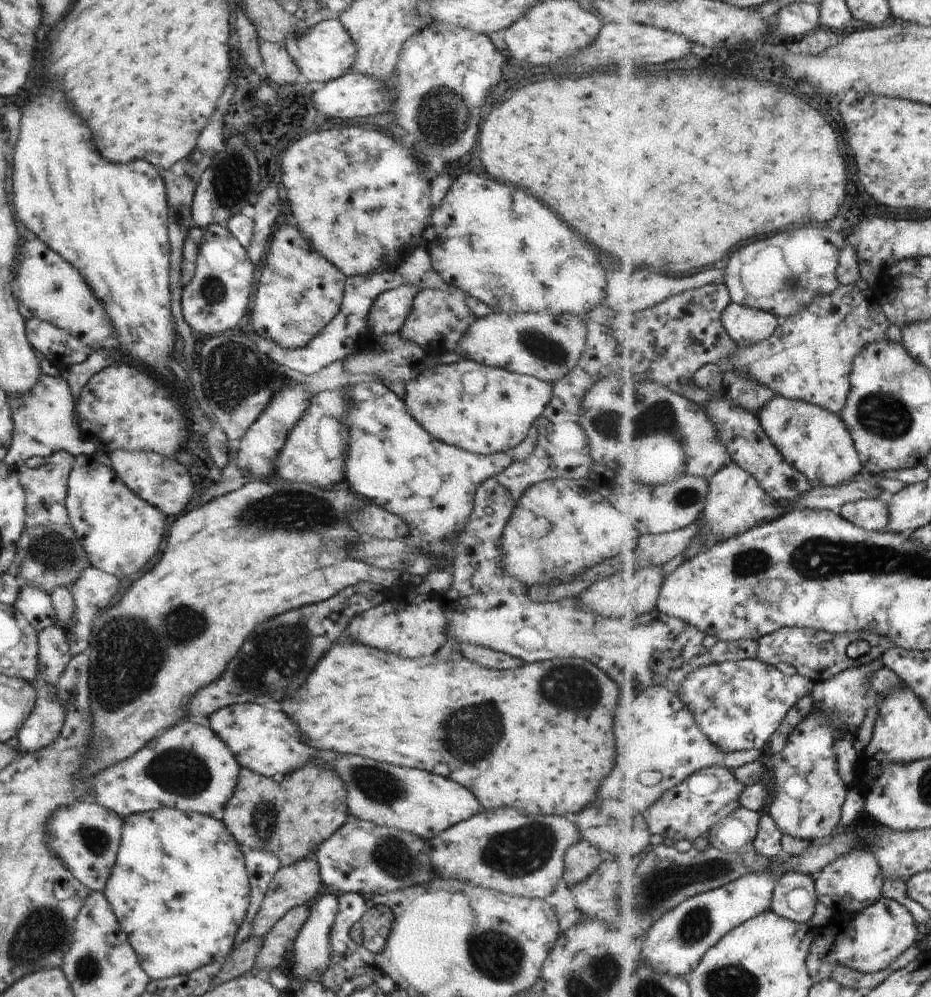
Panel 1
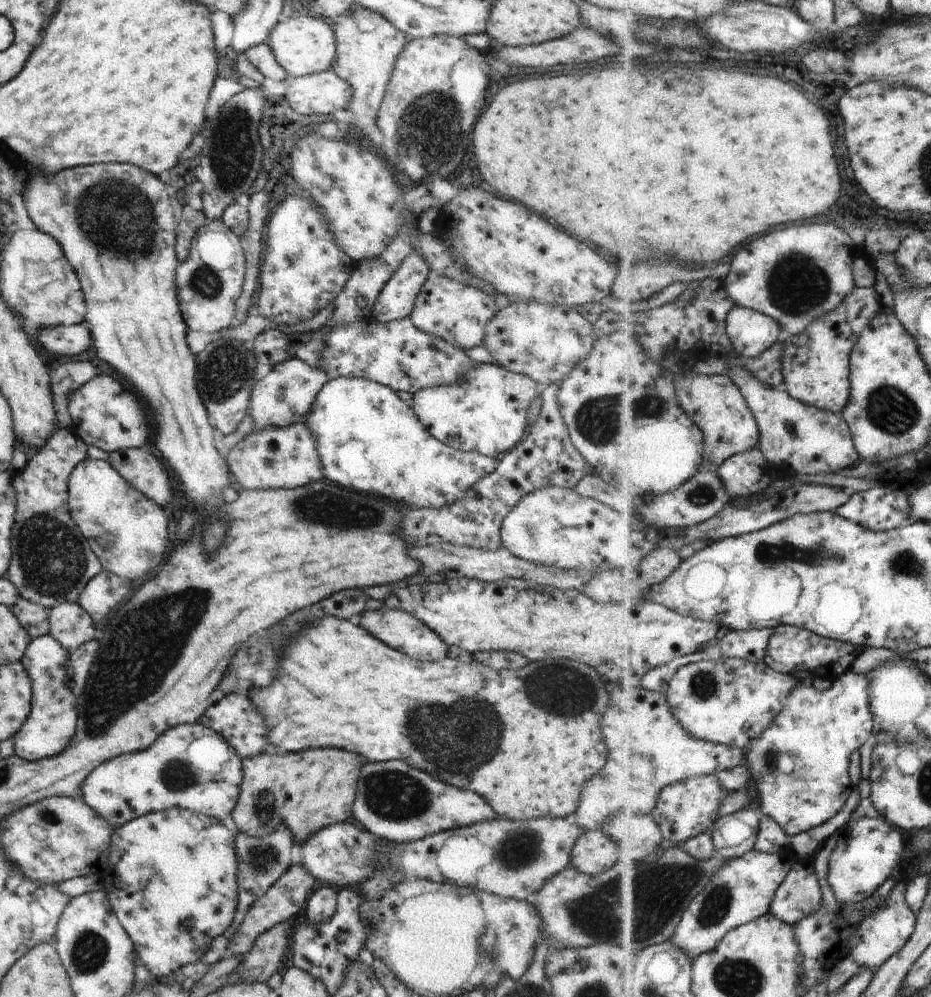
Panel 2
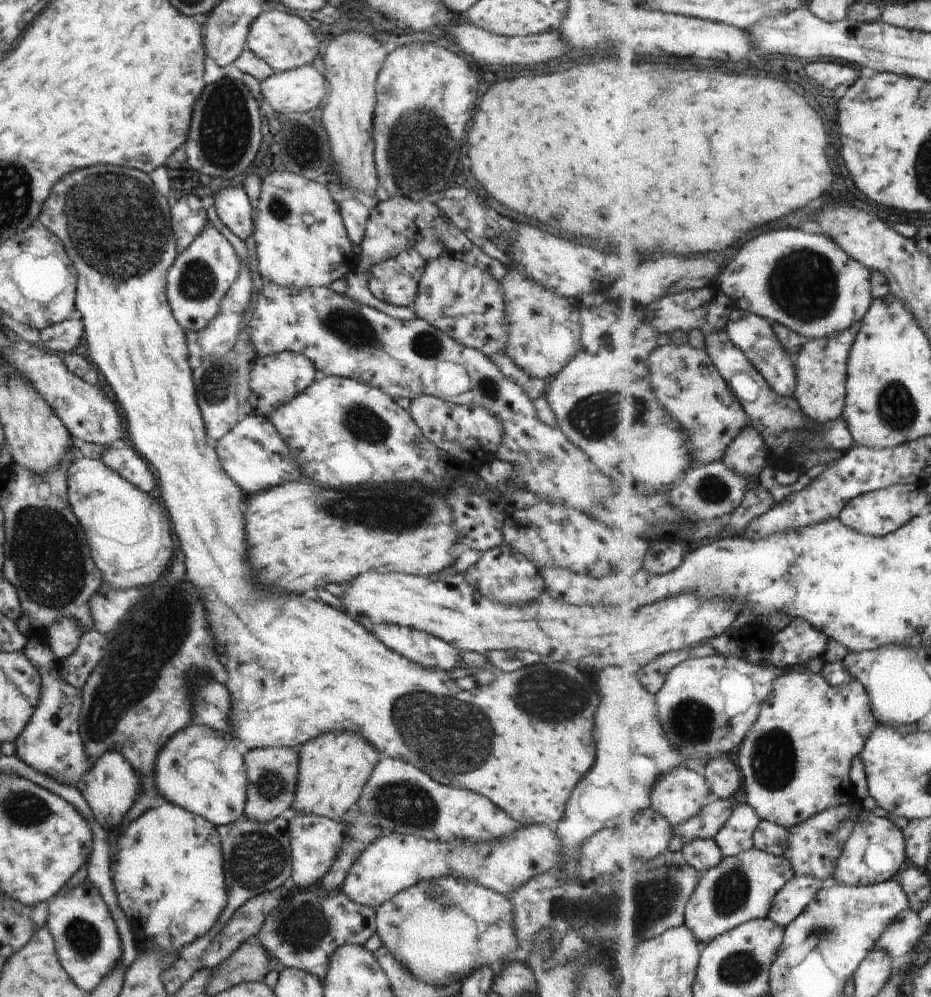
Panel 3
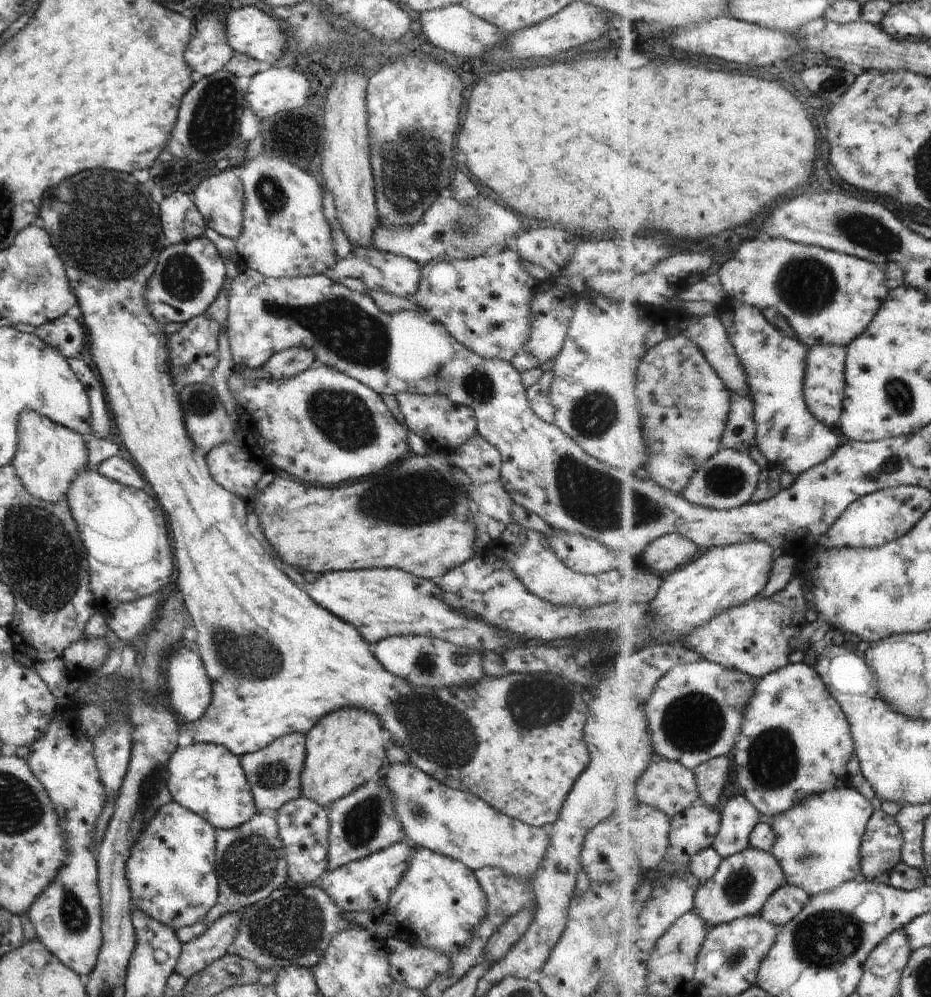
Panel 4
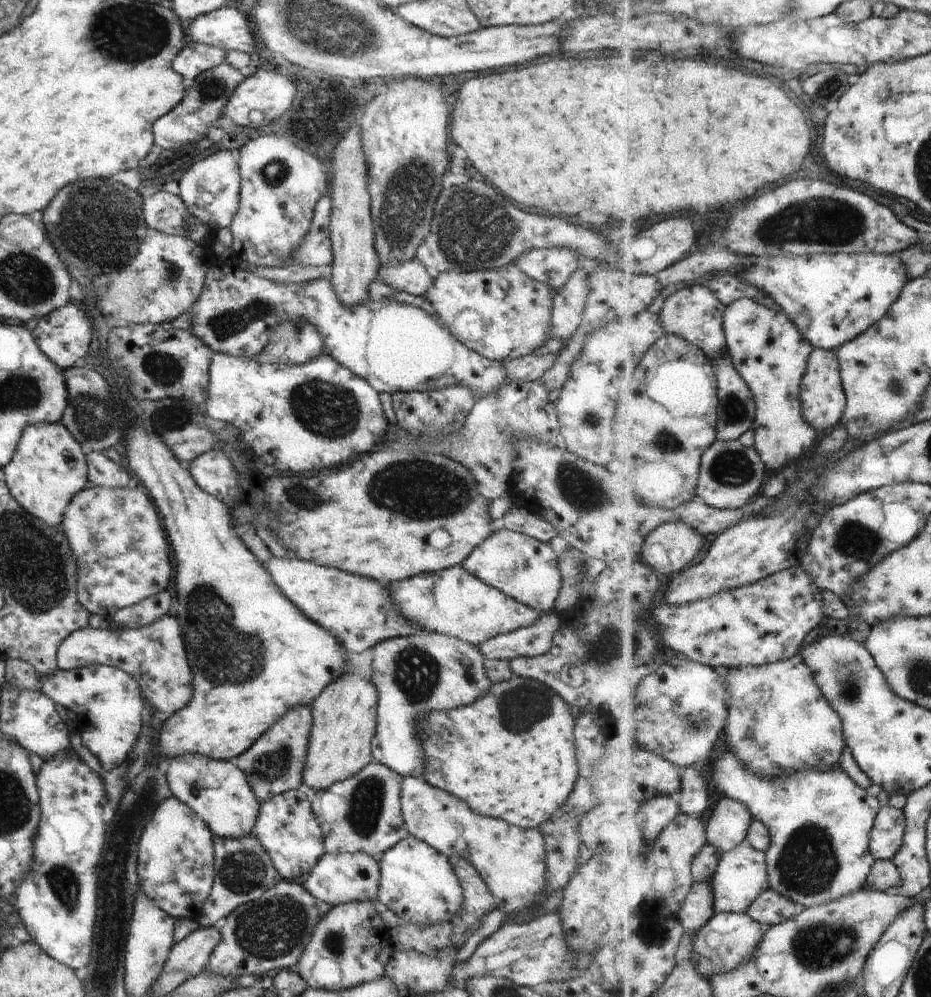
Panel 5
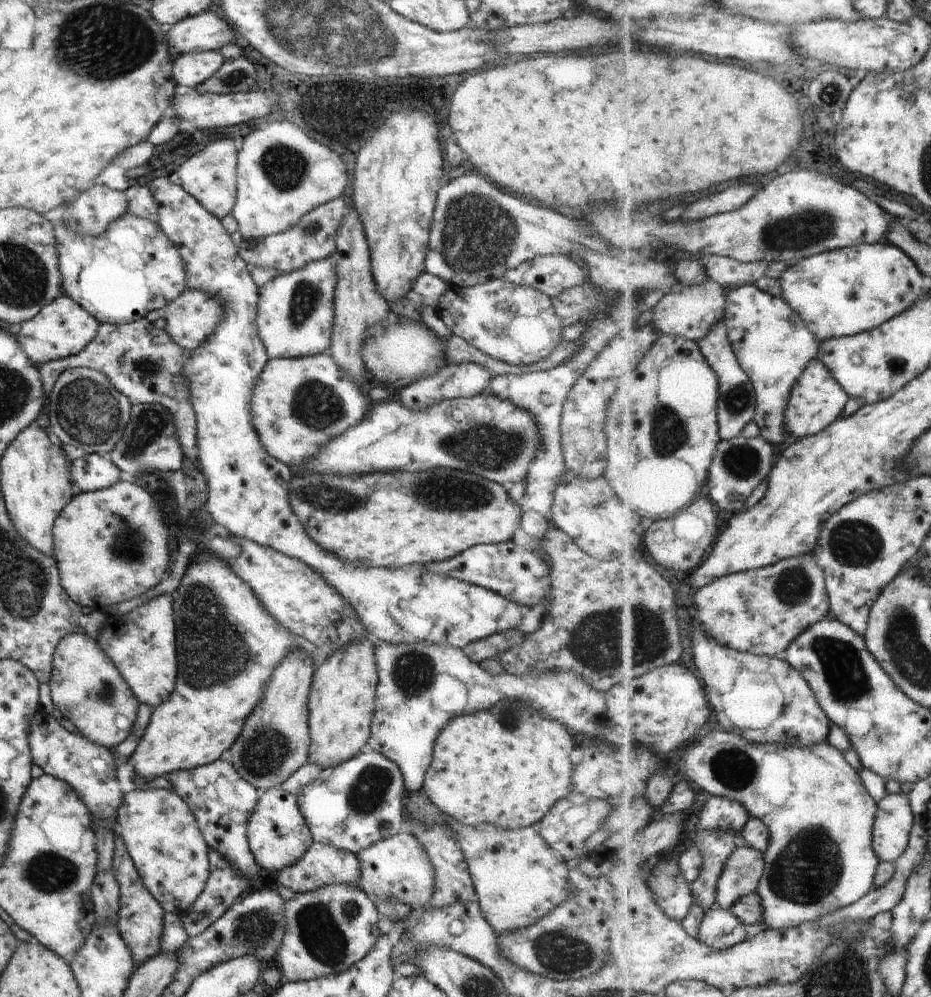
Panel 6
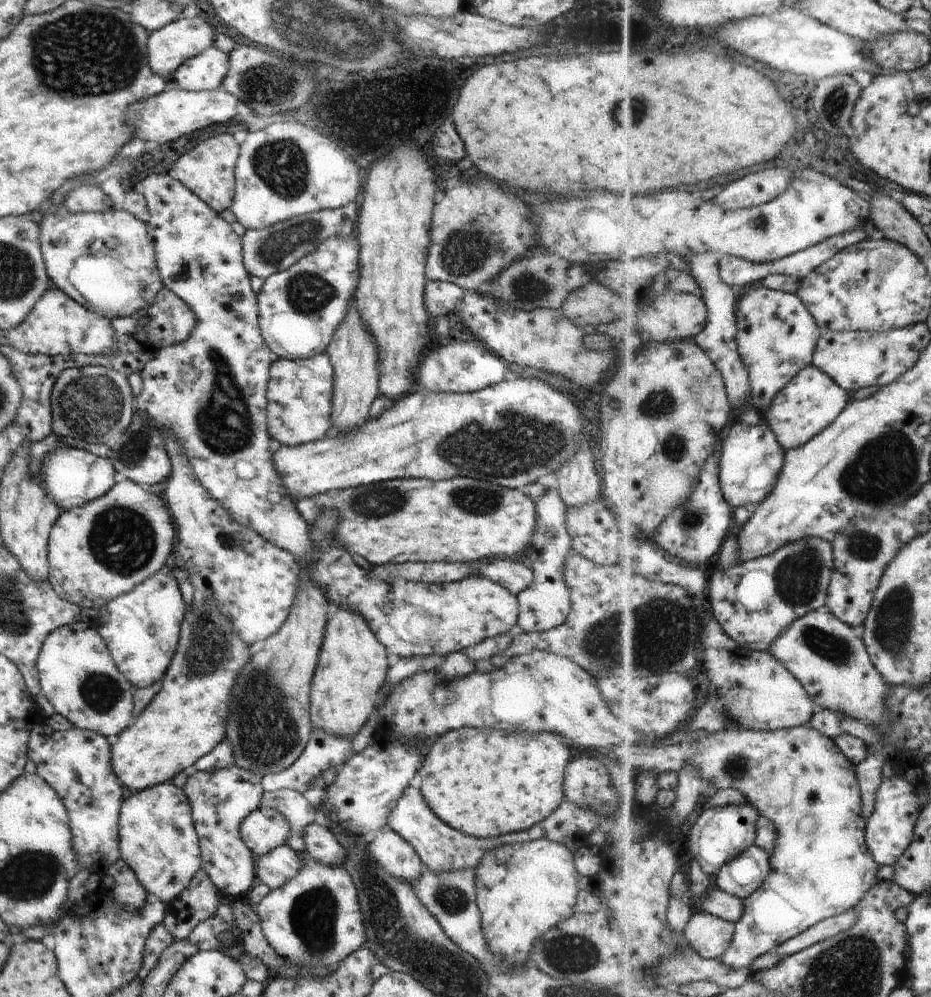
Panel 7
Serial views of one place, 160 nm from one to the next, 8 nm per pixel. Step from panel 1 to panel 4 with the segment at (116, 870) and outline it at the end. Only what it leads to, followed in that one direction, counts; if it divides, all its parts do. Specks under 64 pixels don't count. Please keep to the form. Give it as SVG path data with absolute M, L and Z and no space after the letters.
M178 802L162 806L134 844L126 864L133 907L172 930L192 926L208 914L218 899L216 831L212 824Z

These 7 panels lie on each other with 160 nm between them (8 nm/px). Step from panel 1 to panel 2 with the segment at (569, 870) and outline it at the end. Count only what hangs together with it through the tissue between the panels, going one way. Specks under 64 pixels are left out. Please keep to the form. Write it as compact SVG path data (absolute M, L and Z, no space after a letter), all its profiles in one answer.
M584 831L572 847L570 866L594 876L620 863L617 844L600 831Z

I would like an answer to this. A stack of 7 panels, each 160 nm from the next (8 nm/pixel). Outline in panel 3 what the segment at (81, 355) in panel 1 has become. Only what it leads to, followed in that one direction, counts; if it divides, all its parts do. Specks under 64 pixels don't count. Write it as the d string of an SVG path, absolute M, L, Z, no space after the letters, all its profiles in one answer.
M68 319L40 331L40 344L48 351L72 353L82 344L84 325L81 320Z

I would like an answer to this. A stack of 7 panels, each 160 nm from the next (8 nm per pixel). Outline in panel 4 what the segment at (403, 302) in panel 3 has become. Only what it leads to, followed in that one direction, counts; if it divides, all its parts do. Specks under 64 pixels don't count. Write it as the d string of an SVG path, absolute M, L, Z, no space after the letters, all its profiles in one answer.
M358 248L358 250L350 252L350 256L336 262L332 268L324 270L322 276L335 283L341 282L344 278L348 277L358 278L358 280L362 280L377 295L381 292L388 292L388 294L394 294L394 296L400 296L400 298L410 299L418 290L422 267L420 263L406 256L374 249L366 252L364 248Z

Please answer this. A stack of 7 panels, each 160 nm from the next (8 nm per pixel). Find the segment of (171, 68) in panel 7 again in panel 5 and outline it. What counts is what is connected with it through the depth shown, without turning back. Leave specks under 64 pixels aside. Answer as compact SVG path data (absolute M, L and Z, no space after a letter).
M222 7L184 24L187 40L226 51L254 52L251 20L234 7Z

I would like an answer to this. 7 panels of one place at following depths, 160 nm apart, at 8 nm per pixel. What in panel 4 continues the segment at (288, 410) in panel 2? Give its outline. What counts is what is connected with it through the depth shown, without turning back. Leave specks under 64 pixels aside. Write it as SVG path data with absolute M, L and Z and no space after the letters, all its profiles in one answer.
M294 346L276 352L259 368L254 370L256 377L290 378L317 364L317 358L308 348Z

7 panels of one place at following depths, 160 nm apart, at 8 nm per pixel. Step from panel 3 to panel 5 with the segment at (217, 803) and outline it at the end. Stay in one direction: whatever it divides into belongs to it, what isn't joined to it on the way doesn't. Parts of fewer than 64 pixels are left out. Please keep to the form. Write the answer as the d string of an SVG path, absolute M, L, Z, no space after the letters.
M191 754L172 757L165 775L173 796L196 812L214 835L239 839L251 834L262 802L252 792L244 772L233 761Z

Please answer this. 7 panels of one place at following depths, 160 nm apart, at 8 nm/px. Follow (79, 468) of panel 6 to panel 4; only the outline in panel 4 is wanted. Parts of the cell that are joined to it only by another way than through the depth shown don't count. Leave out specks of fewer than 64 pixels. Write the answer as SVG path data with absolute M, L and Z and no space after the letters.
M124 453L115 455L102 461L98 466L94 467L96 472L100 472L100 476L114 480L118 484L123 484L128 488L144 489L145 479L140 478L141 473L136 465Z

